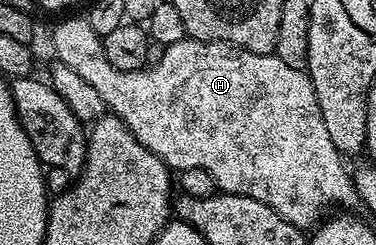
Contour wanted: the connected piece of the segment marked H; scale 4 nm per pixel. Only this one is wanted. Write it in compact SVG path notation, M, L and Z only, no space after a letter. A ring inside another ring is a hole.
M81 17L81 19L63 20L53 31L51 45L57 54L56 62L67 65L67 69L75 69L75 73L79 73L79 77L83 77L83 81L87 81L87 85L92 85L99 92L99 97L103 97L106 108L117 118L123 120L127 129L131 129L134 137L147 149L151 149L151 153L158 155L174 172L180 173L196 167L203 169L213 178L218 192L227 195L255 197L255 201L263 201L263 205L275 209L275 213L279 213L279 217L283 217L291 225L302 229L312 228L326 214L324 211L328 207L337 206L341 207L337 209L353 209L349 207L358 206L358 195L350 168L345 168L346 160L341 152L335 149L331 136L327 133L327 125L323 125L323 113L319 113L319 101L315 97L313 83L305 71L291 69L291 65L284 63L276 53L256 55L250 51L245 51L242 47L234 47L231 43L204 43L188 37L168 44L162 50L165 52L158 57L157 63L155 59L137 71L120 71L115 69L115 65L111 65L111 61L107 61L101 41L102 36L97 35L95 29L91 29L88 18Z

